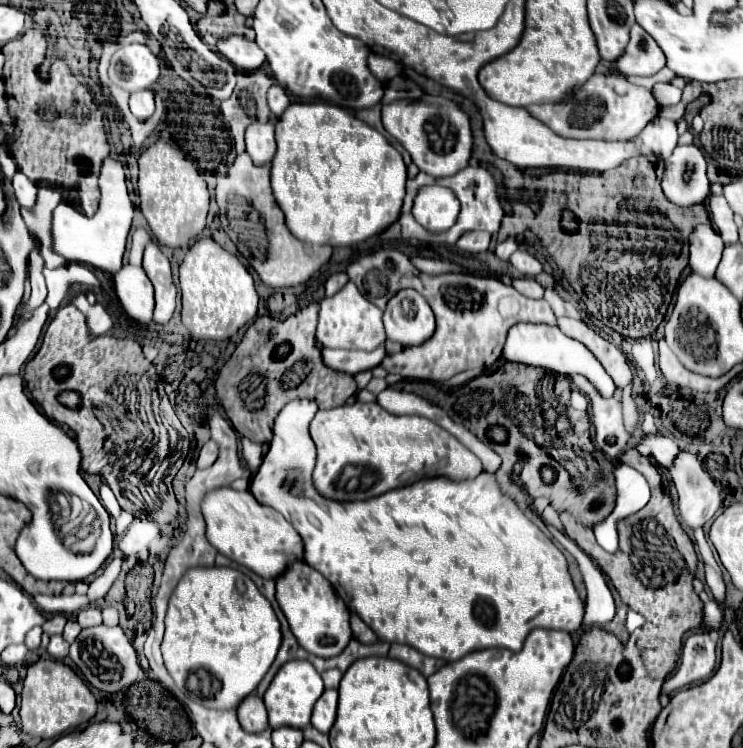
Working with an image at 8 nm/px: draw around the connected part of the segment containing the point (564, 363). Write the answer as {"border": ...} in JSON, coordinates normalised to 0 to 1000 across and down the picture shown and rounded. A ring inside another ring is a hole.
{"border":[[[692,433],[684,444],[678,468],[676,468],[676,479],[684,484],[700,484],[708,489],[724,489],[724,492],[735,492],[759,503],[767,500],[783,500],[786,505],[791,505],[799,519],[810,527],[810,532],[824,532],[826,527],[826,511],[821,508],[821,503],[816,500],[816,495],[810,492],[810,487],[805,487],[805,481],[799,481],[799,473],[794,468],[789,468],[783,460],[778,460],[778,455],[767,455],[762,447],[756,447],[756,441],[751,436],[735,436],[735,433]]]}

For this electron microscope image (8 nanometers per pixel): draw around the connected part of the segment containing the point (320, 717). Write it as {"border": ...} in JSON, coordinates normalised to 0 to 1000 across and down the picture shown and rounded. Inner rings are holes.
{"border":[[[436,922],[436,928],[423,941],[420,952],[420,971],[431,979],[444,979],[452,963],[452,941],[455,941],[455,922]]]}

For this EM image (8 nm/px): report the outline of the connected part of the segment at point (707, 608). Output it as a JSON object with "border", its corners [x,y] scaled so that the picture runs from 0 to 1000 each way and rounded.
{"border":[[[964,802],[948,805],[948,813],[945,813],[945,840],[958,845],[958,842],[969,842],[969,837],[972,837],[972,813],[966,810]]]}

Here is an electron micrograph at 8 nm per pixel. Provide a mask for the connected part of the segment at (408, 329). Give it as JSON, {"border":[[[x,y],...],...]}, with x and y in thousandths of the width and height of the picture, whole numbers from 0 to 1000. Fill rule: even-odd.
{"border":[[[538,388],[517,414],[517,439],[522,455],[563,463],[584,447],[584,417],[560,388]]]}

